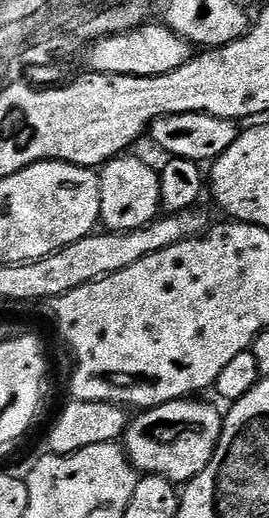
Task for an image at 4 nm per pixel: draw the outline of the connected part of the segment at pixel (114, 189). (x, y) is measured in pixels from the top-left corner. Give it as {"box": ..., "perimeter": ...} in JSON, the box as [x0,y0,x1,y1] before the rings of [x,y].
{"box":[98,156,163,234],"perimeter":[[[119,156],[110,159],[105,166],[101,167],[98,174],[101,225],[107,231],[119,234],[144,228],[159,217],[163,209],[159,171],[155,168],[153,170],[142,158],[130,157]]]}

